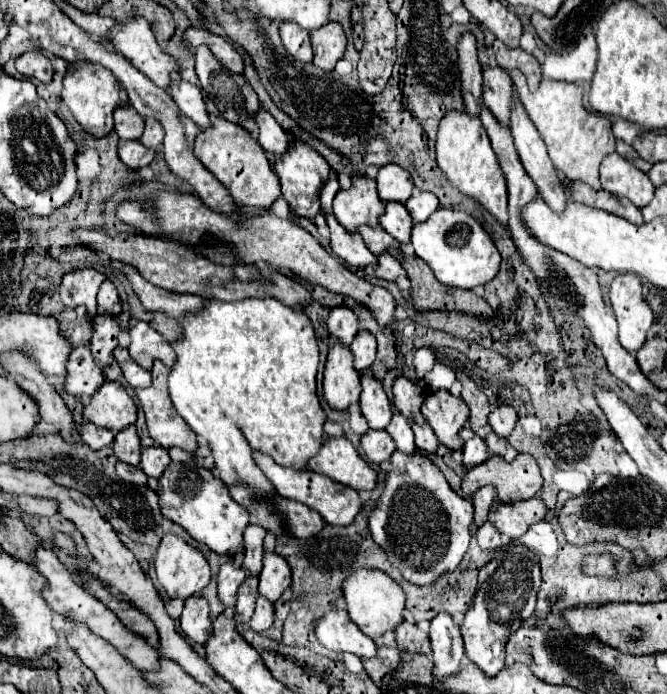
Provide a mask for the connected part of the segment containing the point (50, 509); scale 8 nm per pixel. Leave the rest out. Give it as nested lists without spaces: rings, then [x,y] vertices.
[[[21,496],[19,504],[23,508],[23,512],[27,514],[37,514],[37,516],[53,516],[57,514],[57,502],[51,498],[43,498],[43,496]]]

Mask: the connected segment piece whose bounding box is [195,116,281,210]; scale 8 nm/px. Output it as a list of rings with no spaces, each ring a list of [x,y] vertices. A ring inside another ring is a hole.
[[[211,116],[211,122],[213,122],[213,126],[203,130],[195,140],[195,156],[205,164],[207,170],[213,172],[213,176],[221,184],[225,184],[229,188],[229,192],[237,200],[237,204],[269,210],[273,206],[273,202],[281,196],[281,184],[265,156],[265,150],[239,124],[233,124],[219,116]]]

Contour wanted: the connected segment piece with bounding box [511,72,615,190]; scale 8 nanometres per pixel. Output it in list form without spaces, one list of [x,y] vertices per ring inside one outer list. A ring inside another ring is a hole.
[[[511,72],[511,80],[519,92],[519,98],[529,118],[533,120],[533,124],[537,126],[539,134],[547,144],[553,166],[569,180],[581,180],[591,188],[599,190],[601,188],[599,164],[603,156],[607,156],[607,146],[609,146],[609,154],[615,152],[615,136],[611,130],[611,120],[605,116],[595,116],[585,110],[583,88],[577,84],[543,78],[539,88],[535,92],[529,92],[523,72]],[[607,126],[609,126],[609,144],[607,144]]]

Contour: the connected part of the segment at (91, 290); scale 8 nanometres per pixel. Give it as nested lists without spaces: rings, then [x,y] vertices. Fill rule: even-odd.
[[[81,268],[75,272],[69,272],[63,276],[61,282],[61,300],[67,308],[87,306],[87,312],[91,316],[97,314],[97,290],[101,282],[105,280],[105,274],[93,270],[93,268]]]

